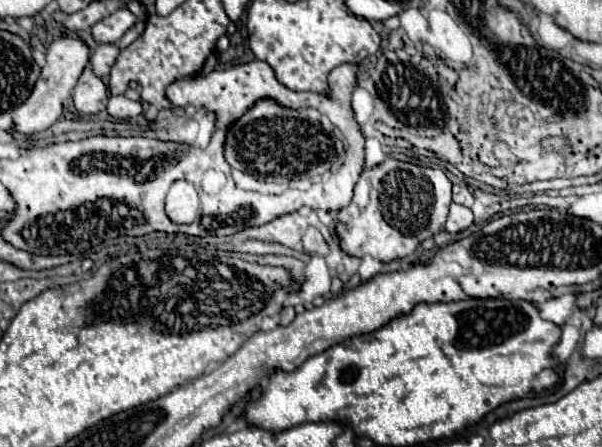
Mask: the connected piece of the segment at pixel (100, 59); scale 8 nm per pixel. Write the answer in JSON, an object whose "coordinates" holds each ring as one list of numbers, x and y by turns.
{"coordinates":[[99,44,97,50,91,54,91,66,93,72,99,78,107,78,111,72,111,66,117,62,119,48,115,44]]}

